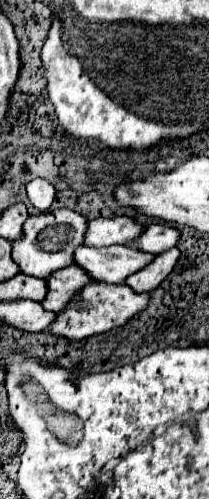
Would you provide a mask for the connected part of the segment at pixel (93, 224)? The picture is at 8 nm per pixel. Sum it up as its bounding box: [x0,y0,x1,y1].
[83,217,143,247]

